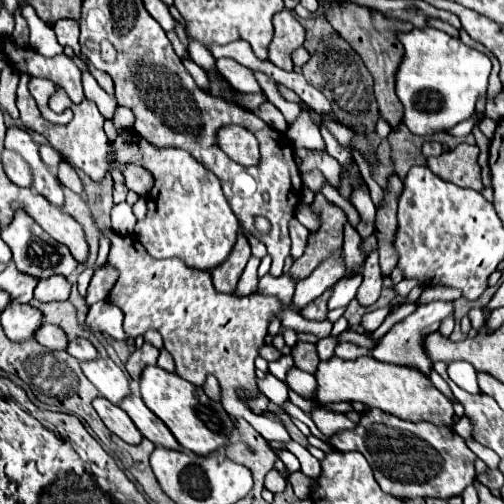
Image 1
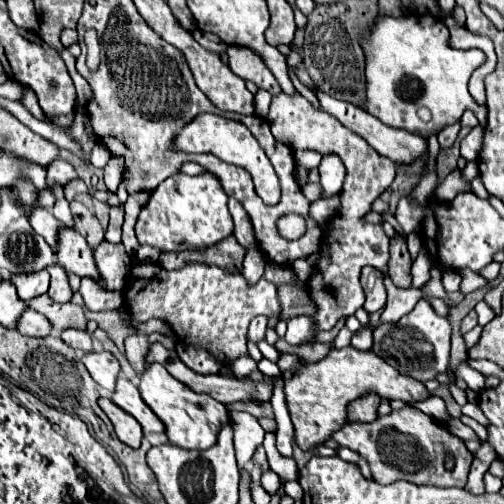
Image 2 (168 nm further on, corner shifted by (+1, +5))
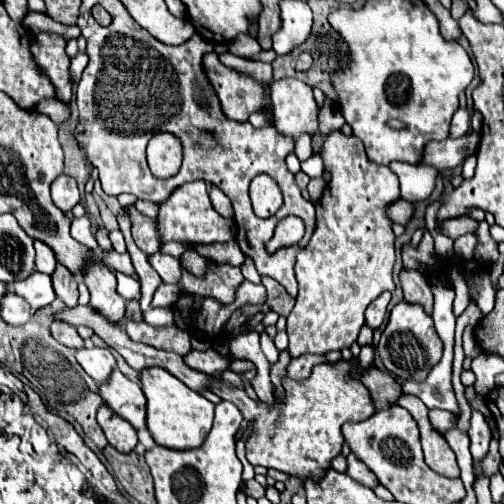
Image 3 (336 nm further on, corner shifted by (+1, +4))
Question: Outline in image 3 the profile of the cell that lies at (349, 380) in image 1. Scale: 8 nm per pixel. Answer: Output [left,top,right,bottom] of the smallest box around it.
[211,357,369,479]

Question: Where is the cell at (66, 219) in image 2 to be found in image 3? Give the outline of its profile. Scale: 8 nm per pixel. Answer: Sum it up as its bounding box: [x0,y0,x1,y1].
[71,217,99,251]

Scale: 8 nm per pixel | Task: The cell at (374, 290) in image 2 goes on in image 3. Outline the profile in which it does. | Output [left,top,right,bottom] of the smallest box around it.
[365,295,391,329]

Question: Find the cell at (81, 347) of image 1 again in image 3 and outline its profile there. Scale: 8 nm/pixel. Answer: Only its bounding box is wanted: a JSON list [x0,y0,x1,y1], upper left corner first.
[51,321,85,349]

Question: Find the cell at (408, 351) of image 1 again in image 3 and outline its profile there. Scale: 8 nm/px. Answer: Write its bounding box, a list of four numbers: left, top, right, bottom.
[377,303,443,381]

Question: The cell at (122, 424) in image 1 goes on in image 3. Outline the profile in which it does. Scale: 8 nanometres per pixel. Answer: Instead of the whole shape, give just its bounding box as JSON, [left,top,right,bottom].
[97,405,137,453]

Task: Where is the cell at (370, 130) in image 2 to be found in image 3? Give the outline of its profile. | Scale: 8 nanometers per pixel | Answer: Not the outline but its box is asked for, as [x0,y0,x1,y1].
[421,133,479,171]

